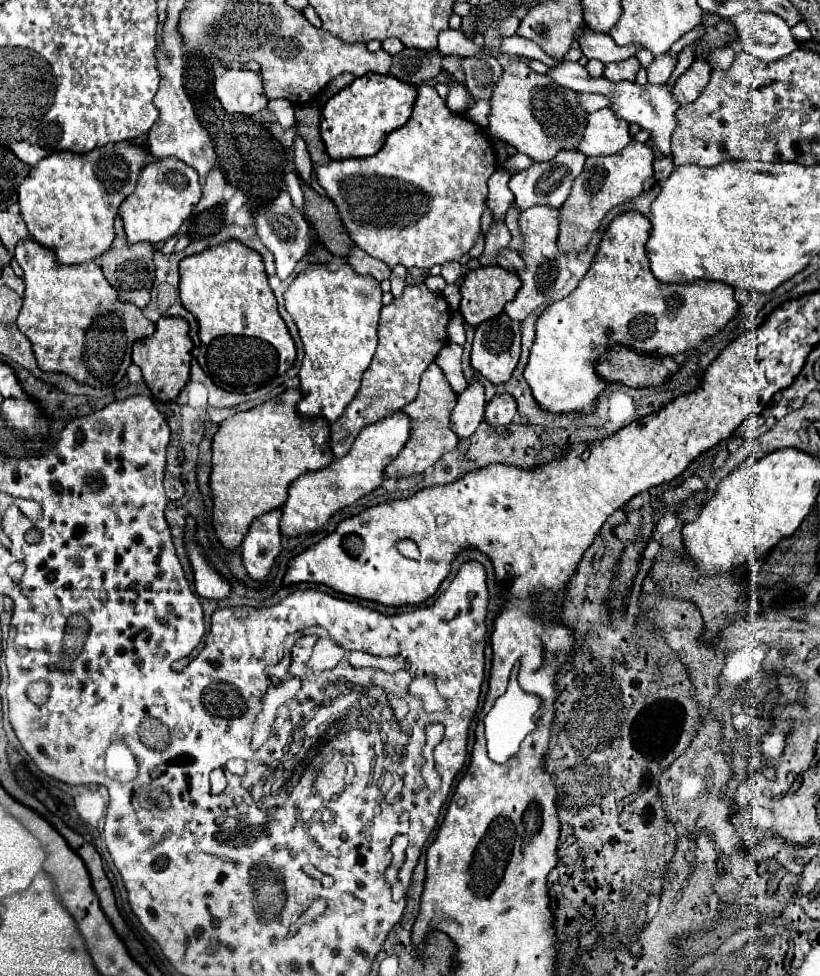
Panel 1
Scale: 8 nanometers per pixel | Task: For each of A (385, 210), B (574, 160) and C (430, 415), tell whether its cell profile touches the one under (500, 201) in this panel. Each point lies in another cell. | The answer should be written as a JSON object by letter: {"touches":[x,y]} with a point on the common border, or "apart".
{"A":{"touches":[487,187]},"B":{"touches":[511,189]},"C":"apart"}

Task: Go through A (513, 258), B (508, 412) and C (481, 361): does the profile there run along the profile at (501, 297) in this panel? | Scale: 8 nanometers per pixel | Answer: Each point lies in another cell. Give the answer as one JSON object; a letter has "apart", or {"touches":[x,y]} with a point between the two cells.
{"A":{"touches":[505,268]},"B":"apart","C":{"touches":[489,319]}}

